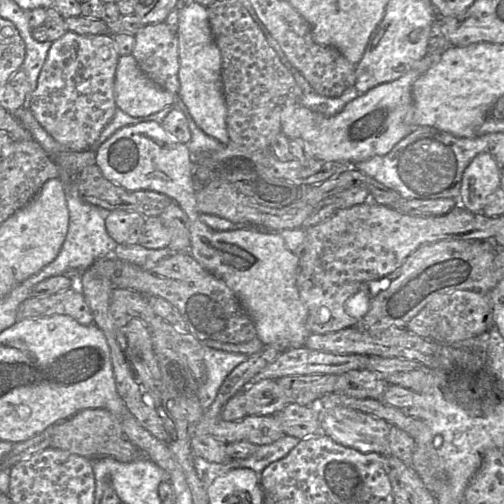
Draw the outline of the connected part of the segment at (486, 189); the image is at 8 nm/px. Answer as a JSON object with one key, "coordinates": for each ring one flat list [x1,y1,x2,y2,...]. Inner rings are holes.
{"coordinates":[[488,153,476,156,462,177,460,206,470,213,481,213,488,199,500,187,501,177,495,157]]}

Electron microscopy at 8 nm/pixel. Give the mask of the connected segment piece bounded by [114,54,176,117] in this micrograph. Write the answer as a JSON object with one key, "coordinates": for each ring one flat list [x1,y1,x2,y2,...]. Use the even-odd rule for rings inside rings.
{"coordinates":[[132,54,119,57,114,91,117,108,132,117,149,116,176,101,175,95,157,85,140,69]]}

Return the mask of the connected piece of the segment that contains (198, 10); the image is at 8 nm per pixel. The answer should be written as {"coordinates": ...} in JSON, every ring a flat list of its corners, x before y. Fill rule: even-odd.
{"coordinates":[[193,2,180,6,178,9,177,39,180,88,177,97,187,107,199,129,226,145,230,141,226,127,227,108,221,78,221,53,211,32,207,7]]}

